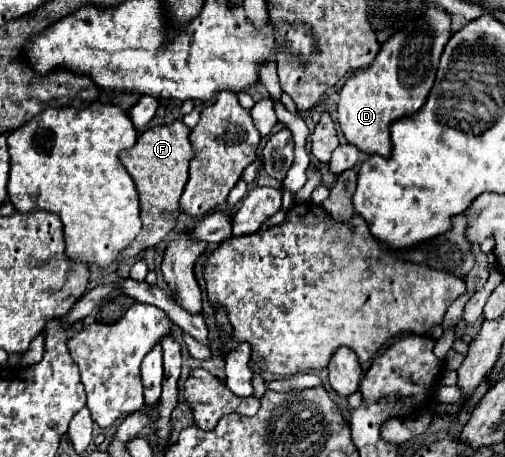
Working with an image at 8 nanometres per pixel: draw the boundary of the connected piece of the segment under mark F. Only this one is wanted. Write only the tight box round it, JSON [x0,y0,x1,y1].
[119,120,193,258]

